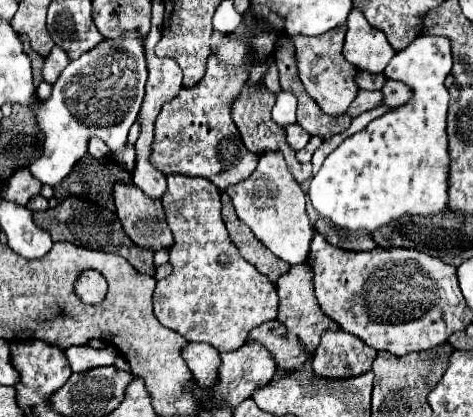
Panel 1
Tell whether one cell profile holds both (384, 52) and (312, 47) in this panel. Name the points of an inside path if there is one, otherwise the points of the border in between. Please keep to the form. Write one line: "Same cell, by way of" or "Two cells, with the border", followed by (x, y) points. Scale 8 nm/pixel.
Two cells, with the border (346, 25), (347, 31), (342, 51), (344, 53), (344, 57), (351, 64), (353, 64), (353, 66), (356, 67), (356, 69)

